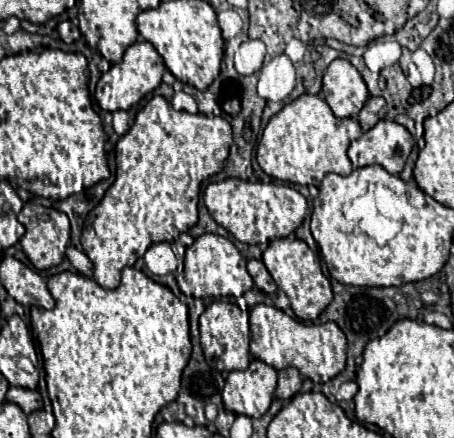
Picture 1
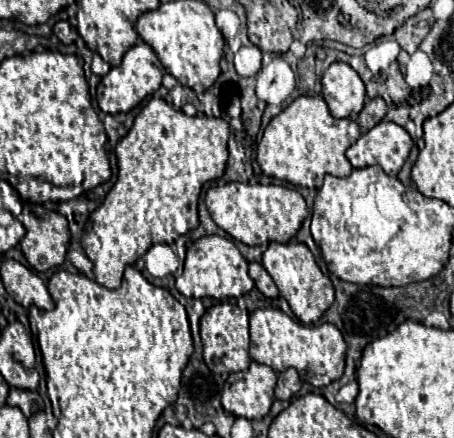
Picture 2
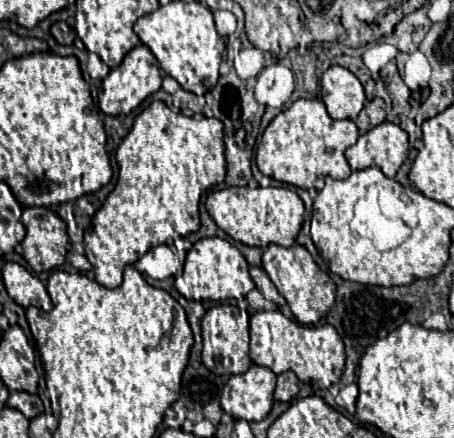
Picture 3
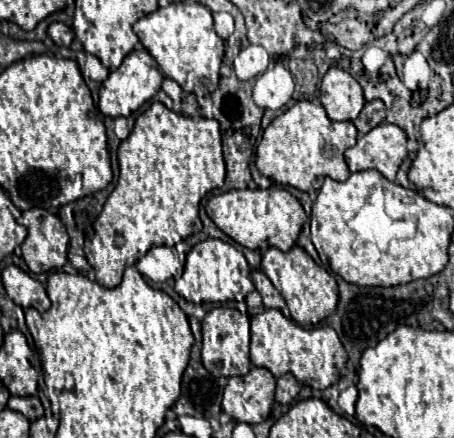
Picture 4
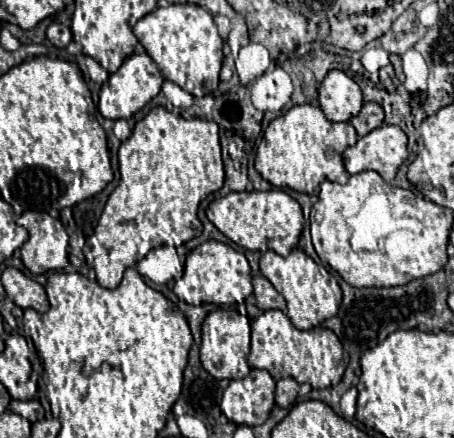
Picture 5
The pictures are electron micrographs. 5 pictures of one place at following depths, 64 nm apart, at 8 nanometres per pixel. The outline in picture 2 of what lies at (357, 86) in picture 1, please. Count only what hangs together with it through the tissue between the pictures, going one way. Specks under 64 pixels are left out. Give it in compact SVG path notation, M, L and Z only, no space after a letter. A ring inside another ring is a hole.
M334 62L322 76L322 98L334 118L356 120L366 102L366 88L350 64Z

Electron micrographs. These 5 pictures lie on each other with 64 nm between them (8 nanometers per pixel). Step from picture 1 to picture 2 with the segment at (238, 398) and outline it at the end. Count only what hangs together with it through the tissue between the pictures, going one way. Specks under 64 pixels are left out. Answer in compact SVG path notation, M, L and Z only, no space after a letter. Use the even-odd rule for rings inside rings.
M252 362L244 372L232 372L222 390L222 406L234 416L260 420L270 412L276 388L276 372Z

